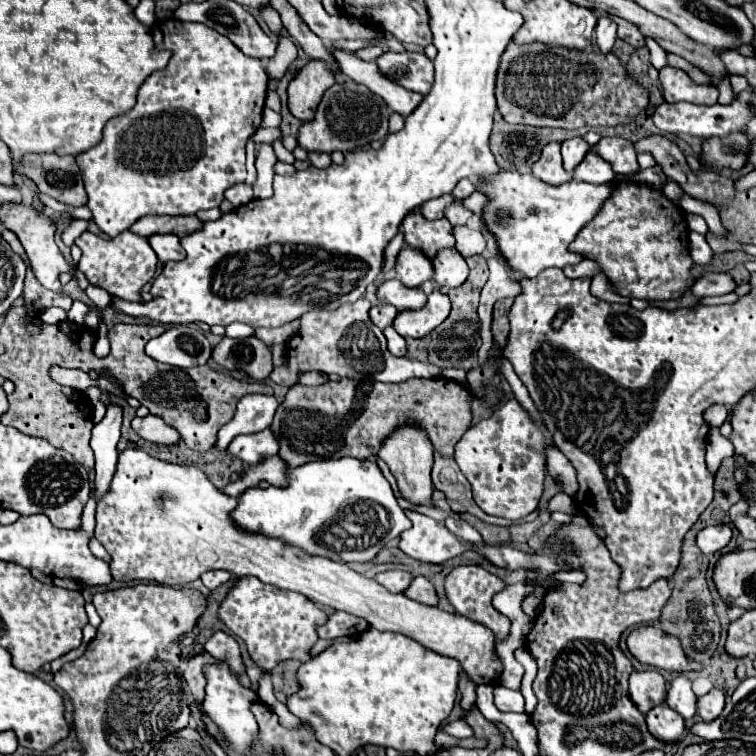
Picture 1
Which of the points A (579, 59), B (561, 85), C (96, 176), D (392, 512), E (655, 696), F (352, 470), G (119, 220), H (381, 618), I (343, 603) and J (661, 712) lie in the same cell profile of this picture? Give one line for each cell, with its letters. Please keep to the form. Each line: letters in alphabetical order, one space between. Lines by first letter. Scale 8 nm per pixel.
A B
C G
D F
E
H I
J

